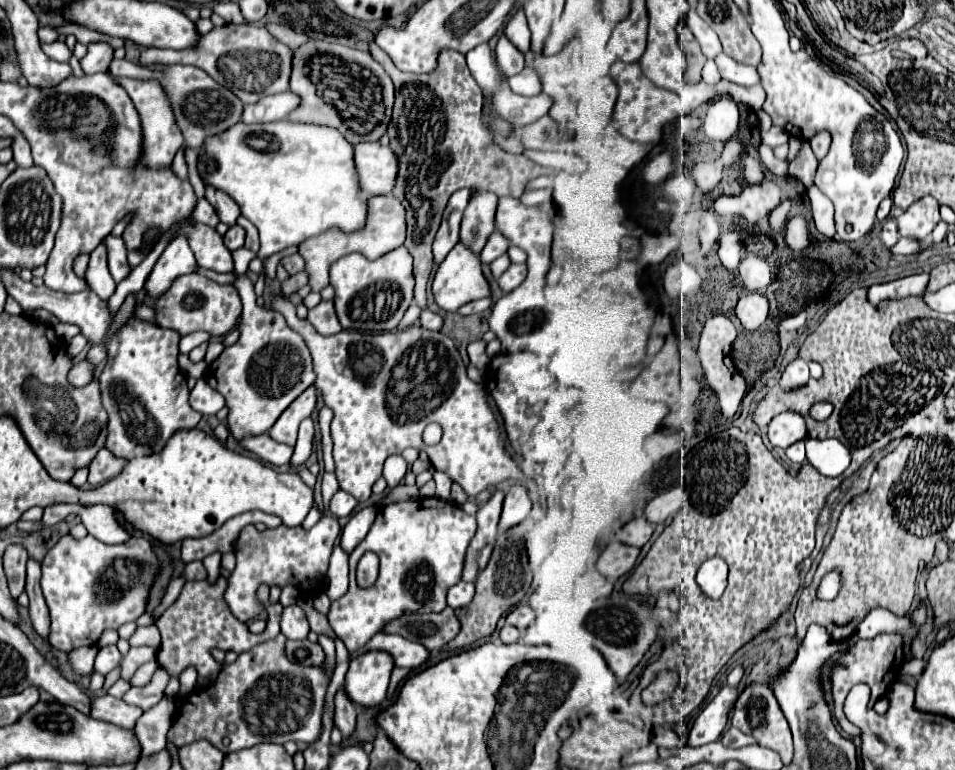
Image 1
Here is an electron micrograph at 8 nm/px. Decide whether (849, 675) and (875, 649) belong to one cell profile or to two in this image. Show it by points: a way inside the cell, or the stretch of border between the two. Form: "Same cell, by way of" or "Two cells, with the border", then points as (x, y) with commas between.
Same cell, by way of (869, 662)

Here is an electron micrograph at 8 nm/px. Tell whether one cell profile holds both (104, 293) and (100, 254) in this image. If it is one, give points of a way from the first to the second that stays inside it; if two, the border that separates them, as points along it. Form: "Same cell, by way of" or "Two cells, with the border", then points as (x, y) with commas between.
Same cell, by way of (103, 260)

